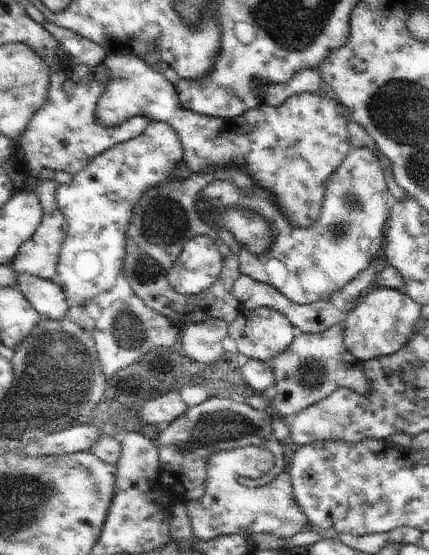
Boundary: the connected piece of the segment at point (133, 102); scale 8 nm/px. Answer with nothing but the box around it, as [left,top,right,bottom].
[96,54,351,227]

